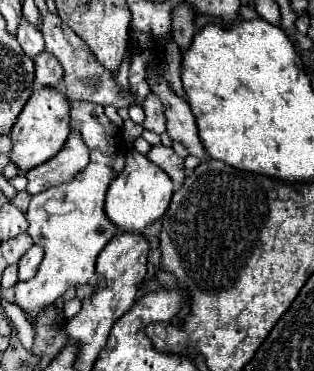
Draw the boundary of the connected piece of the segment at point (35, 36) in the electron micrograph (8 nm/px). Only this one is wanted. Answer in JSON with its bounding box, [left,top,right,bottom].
[16,18,46,60]

